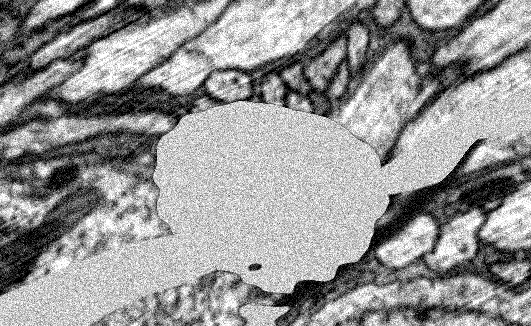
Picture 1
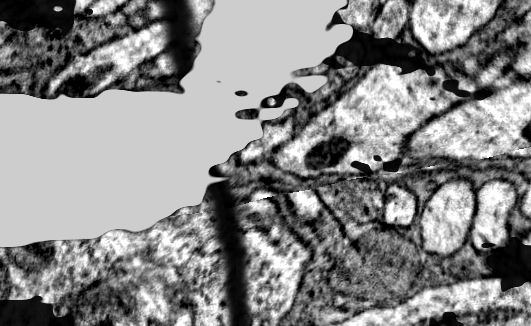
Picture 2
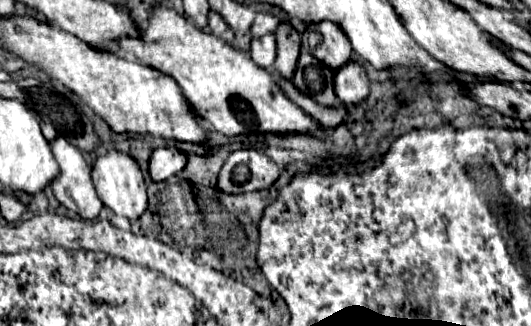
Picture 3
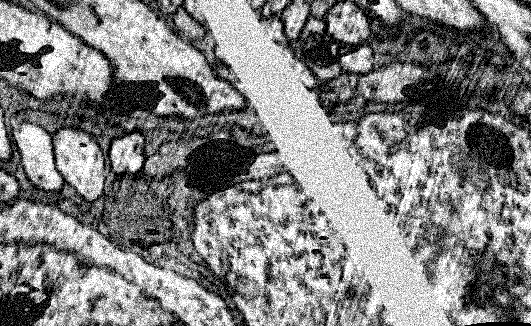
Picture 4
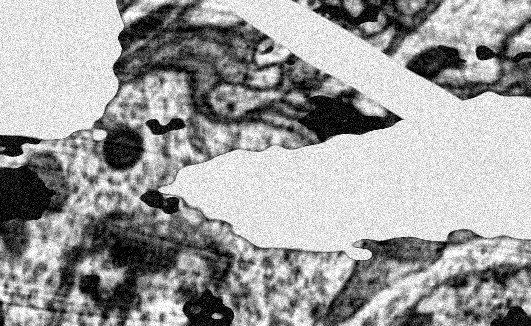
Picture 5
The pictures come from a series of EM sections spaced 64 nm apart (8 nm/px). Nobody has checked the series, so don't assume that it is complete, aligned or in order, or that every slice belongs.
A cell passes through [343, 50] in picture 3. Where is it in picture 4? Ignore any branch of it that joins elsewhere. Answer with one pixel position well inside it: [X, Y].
[348, 25]

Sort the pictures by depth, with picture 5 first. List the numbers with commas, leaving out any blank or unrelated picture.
5, 2, 4, 1, 3

